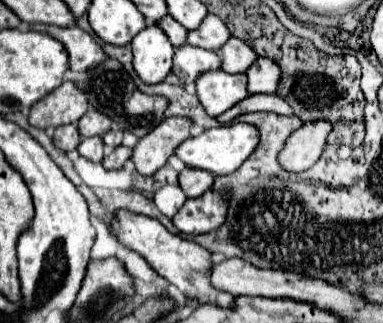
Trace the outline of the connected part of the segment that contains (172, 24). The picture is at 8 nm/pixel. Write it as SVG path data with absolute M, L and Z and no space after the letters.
M167 16L167 18L161 18L161 22L157 22L157 26L167 34L167 38L169 38L169 42L175 46L175 48L179 48L181 44L185 44L185 36L187 36L187 30L179 24L179 22L175 22L171 16Z

